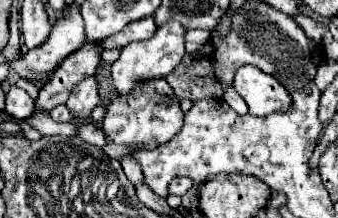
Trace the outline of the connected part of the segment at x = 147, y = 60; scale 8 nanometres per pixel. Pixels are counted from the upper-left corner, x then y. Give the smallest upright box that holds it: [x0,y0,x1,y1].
[111,21,187,93]

